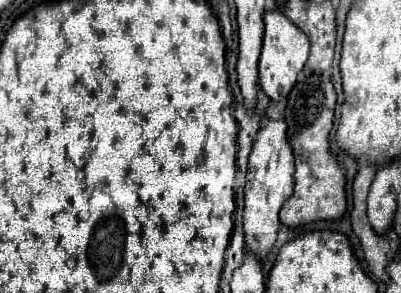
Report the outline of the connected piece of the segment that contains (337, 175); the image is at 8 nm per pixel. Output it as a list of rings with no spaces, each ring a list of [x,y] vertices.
[[[306,76],[290,92],[284,120],[288,126],[288,140],[294,152],[294,194],[280,210],[280,222],[288,228],[318,220],[338,220],[346,210],[346,176],[344,168],[334,160],[328,146],[336,106],[336,92],[328,76]]]

